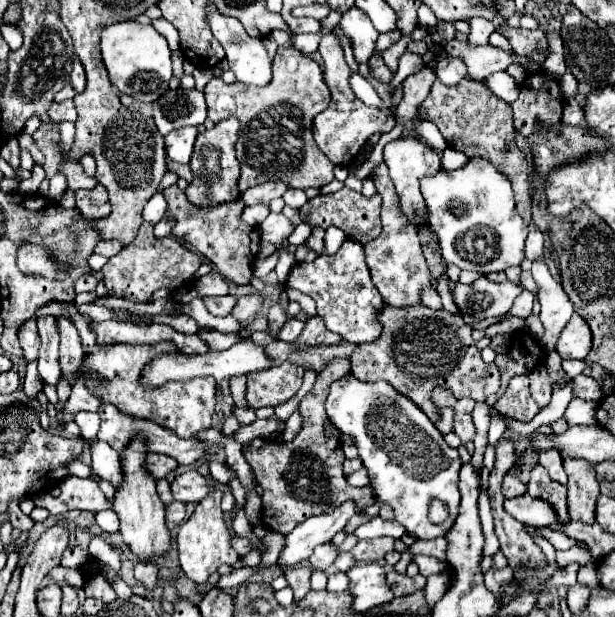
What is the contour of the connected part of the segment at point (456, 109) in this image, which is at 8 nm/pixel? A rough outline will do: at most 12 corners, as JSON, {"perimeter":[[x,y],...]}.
{"perimeter":[[470,77],[436,79],[420,117],[446,143],[486,157],[532,221],[524,153],[512,109]]}

